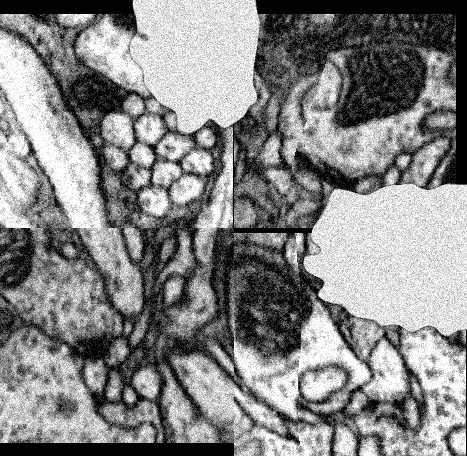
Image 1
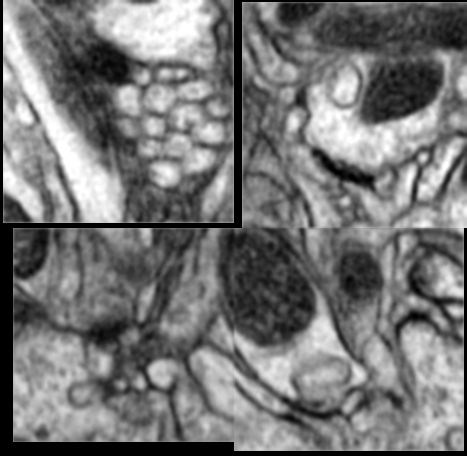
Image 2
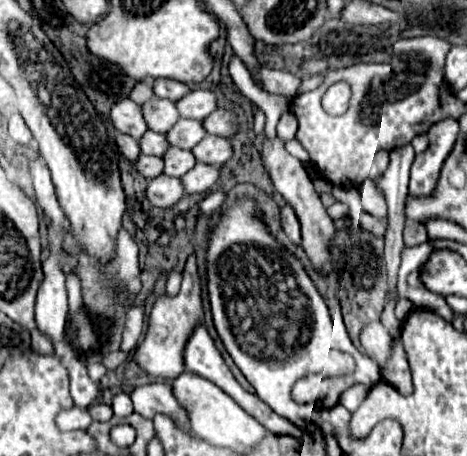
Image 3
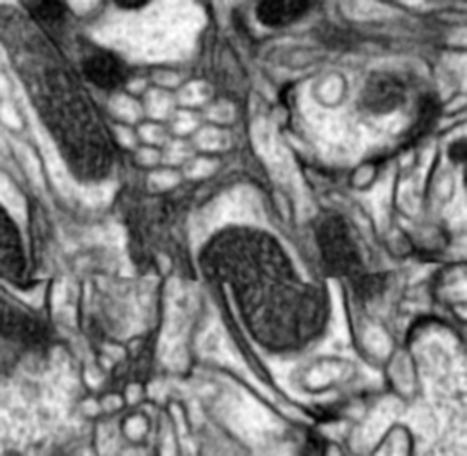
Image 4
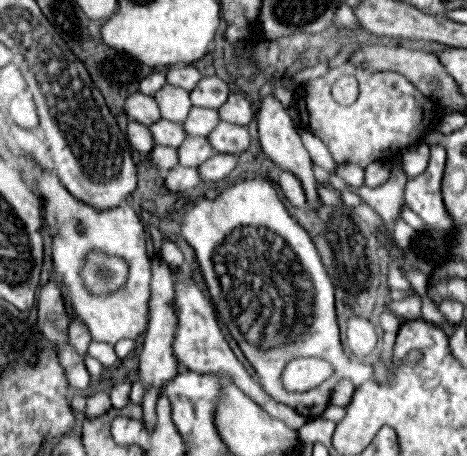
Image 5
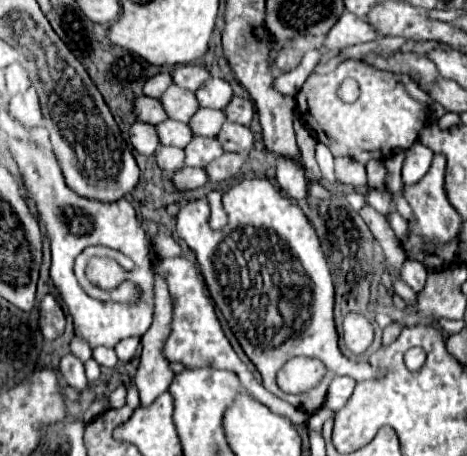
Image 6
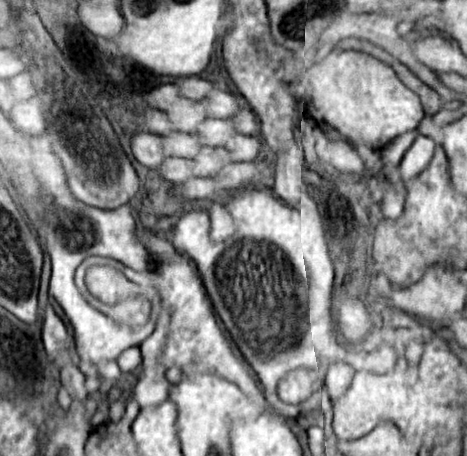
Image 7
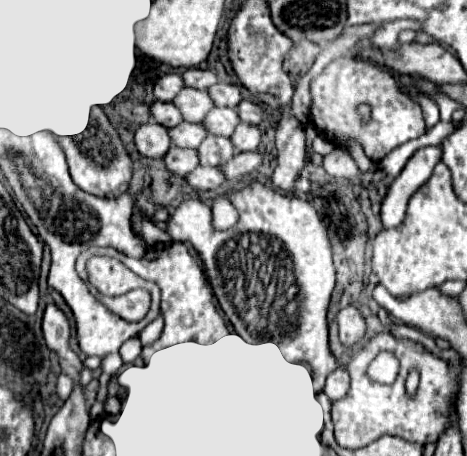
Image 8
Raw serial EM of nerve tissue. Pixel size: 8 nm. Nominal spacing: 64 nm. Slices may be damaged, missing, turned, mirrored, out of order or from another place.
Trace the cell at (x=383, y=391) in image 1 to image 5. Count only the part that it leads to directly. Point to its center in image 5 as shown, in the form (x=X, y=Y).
(x=362, y=335)

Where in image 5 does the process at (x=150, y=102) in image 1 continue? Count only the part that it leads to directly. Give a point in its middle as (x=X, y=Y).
(x=187, y=77)

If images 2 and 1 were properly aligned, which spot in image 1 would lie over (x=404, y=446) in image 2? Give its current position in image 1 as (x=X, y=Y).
(x=406, y=446)

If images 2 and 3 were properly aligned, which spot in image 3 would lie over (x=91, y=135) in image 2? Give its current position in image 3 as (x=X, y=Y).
(x=85, y=152)

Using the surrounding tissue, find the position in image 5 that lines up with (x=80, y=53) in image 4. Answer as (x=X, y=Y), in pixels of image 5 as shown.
(x=91, y=52)

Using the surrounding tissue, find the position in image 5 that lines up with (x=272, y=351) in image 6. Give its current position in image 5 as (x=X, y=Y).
(x=272, y=351)

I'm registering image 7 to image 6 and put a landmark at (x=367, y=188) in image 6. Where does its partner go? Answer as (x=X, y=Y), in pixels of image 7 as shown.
(x=367, y=178)

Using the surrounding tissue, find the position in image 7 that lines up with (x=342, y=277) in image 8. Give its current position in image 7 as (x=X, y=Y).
(x=342, y=267)

